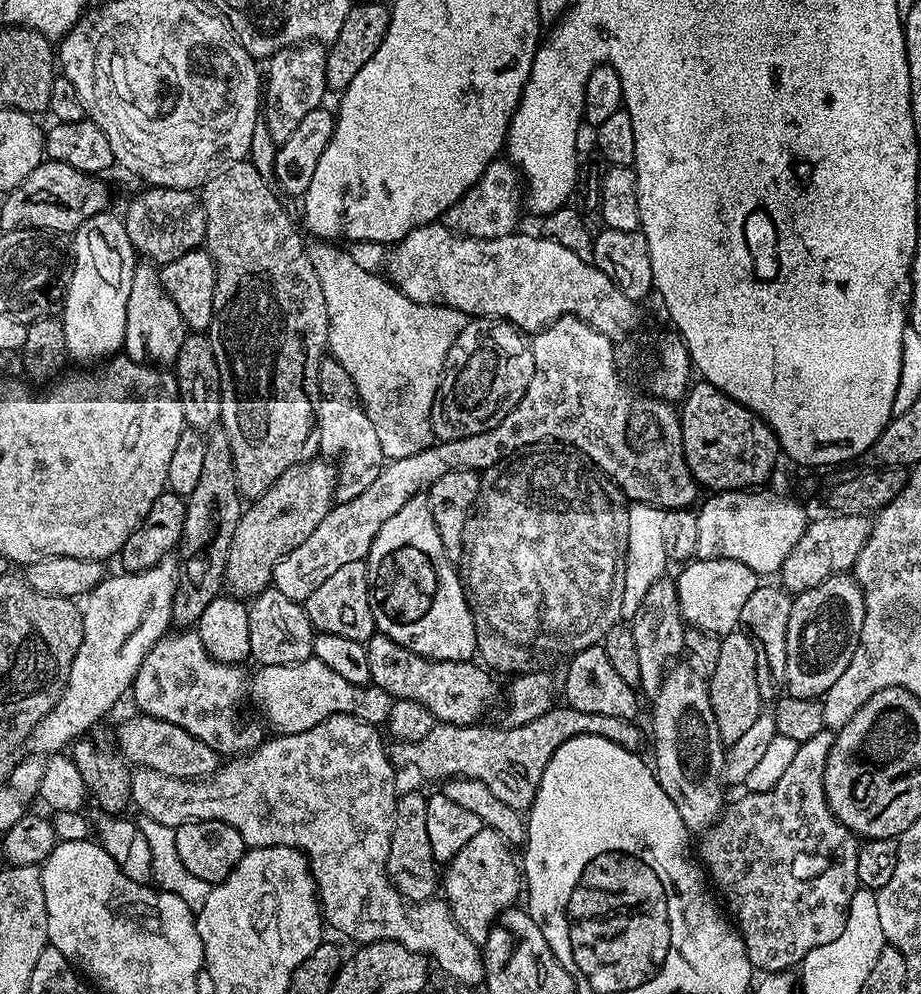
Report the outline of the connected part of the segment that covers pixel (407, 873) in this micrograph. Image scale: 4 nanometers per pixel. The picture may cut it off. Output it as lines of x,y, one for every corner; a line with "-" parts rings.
401,791
396,798
394,830
388,838
388,879
406,900
413,902
431,900
438,892
438,861
434,858
434,850
430,850
426,830
427,805
425,793

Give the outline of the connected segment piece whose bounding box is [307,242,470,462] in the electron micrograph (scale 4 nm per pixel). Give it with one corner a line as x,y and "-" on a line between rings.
312,242
307,245
307,250
310,266
314,266
318,282
322,282
322,294
326,298
326,343
332,351
329,353
346,370
346,374
350,374
364,413
370,422
374,422
385,461
410,458
410,454
431,448
434,443
432,407
436,401
436,392
440,389
440,378
444,374
444,357
456,341
457,334
467,326
469,316
453,308
445,308
442,304
419,304
406,298
406,294
402,294
391,280
362,270
350,252
335,243

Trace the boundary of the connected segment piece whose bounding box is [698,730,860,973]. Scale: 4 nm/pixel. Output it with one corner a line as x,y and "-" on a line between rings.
825,730
803,741
790,766
772,789
765,792
745,791
744,796
738,797
733,804
731,801
720,819
699,837
699,859
718,892
720,887
719,895
728,899
735,927
746,946
746,954
753,969
761,973
791,969
799,965
804,956
814,950
814,946
834,942
834,938
846,930
850,898
854,898
860,887
858,837
838,822
824,793
826,758
832,749
833,739
833,733

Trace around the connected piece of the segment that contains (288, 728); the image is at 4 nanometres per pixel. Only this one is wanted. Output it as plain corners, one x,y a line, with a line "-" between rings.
314,658
301,664
260,666
255,670
257,672
250,676
250,700
260,707
261,714
268,719
267,727
276,728
272,730
286,736
310,730
310,726
318,726
318,722
326,722
326,718
338,714
380,726
387,721
394,703
392,697
380,688
346,682
346,678
334,674
330,666

